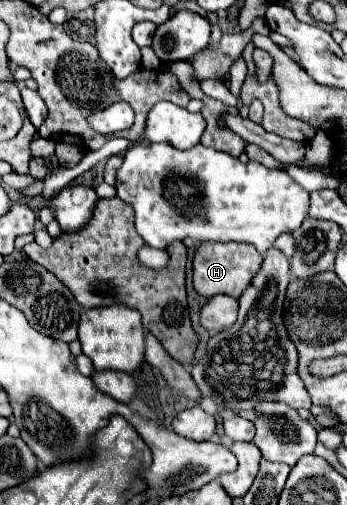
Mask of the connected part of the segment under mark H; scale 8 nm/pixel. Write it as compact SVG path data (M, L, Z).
M202 241L194 253L194 289L206 299L218 293L226 293L238 299L244 287L248 287L248 283L252 281L252 275L260 269L260 263L262 255L252 245Z

